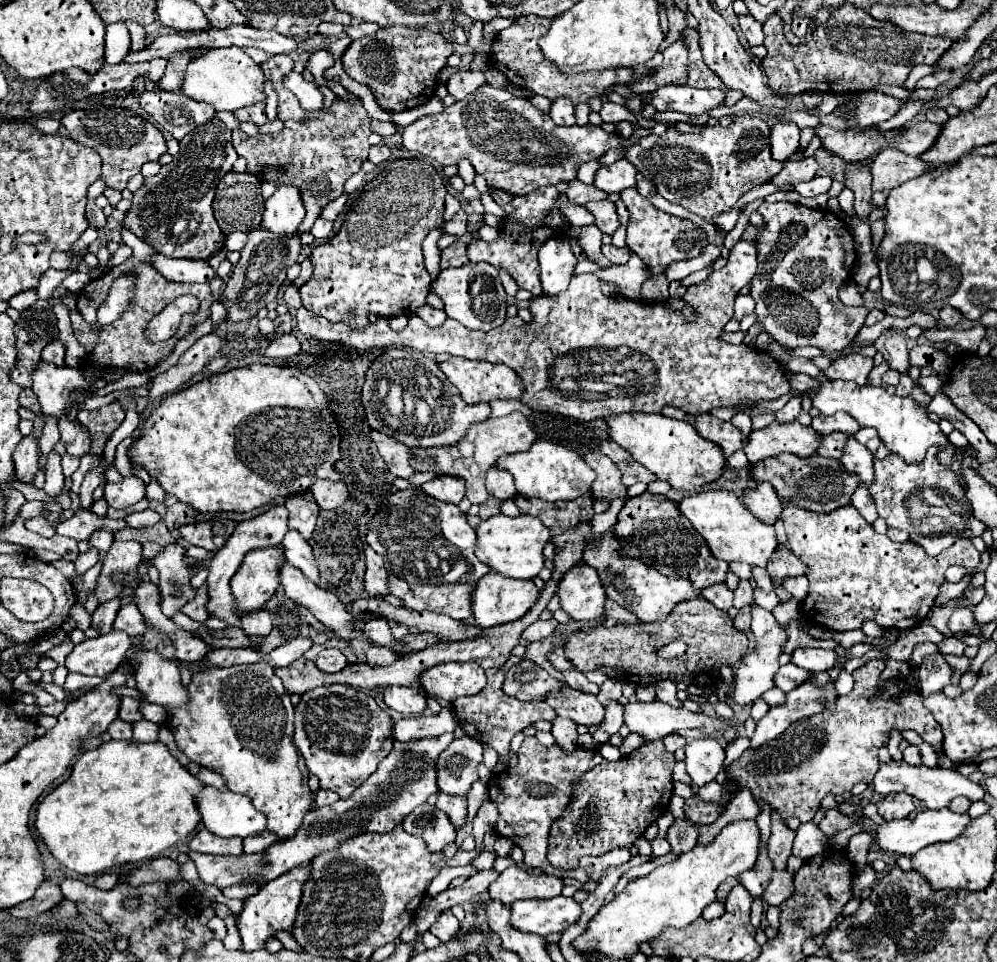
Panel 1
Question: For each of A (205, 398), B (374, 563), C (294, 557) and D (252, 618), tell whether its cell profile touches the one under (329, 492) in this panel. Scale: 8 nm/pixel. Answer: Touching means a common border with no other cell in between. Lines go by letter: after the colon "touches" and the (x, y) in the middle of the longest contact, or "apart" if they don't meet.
A: touches (323, 478)
B: apart
C: apart
D: apart

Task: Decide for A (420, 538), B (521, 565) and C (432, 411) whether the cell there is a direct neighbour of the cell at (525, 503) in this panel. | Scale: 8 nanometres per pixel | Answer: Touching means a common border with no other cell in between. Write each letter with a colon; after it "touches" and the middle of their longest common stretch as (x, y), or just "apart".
A: apart
B: touches (540, 520)
C: apart

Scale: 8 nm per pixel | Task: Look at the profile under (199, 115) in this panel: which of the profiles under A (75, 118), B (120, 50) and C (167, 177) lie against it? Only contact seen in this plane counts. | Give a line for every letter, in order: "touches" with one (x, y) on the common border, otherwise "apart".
A: touches (159, 128)
B: apart
C: touches (196, 127)

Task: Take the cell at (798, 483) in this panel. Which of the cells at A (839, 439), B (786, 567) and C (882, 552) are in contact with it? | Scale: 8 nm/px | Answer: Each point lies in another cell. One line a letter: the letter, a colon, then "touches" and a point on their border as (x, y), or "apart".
A: touches (828, 457)
B: apart
C: touches (813, 510)

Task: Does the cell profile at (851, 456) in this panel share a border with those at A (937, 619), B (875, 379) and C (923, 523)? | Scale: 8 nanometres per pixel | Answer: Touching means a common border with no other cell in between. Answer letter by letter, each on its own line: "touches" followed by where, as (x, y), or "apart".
A: apart
B: apart
C: touches (873, 473)

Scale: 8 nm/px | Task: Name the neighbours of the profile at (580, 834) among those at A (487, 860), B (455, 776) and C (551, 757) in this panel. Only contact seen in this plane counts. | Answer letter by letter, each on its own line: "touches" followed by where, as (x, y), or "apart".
A: apart
B: apart
C: touches (563, 812)

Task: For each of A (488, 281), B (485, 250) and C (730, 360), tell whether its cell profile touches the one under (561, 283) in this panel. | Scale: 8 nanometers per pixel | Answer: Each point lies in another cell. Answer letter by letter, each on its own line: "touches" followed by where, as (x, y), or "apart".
A: apart
B: touches (538, 263)
C: touches (560, 292)

